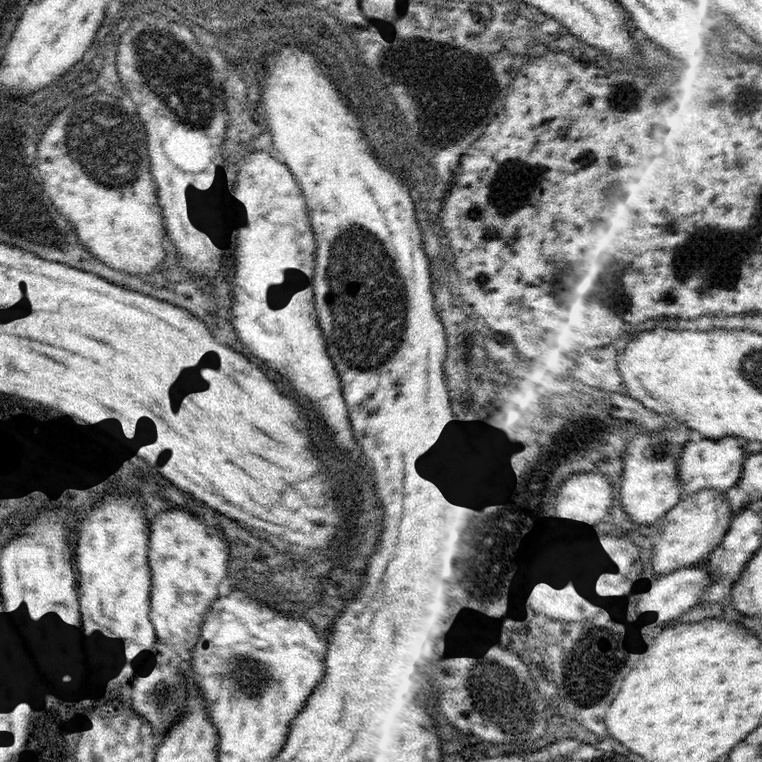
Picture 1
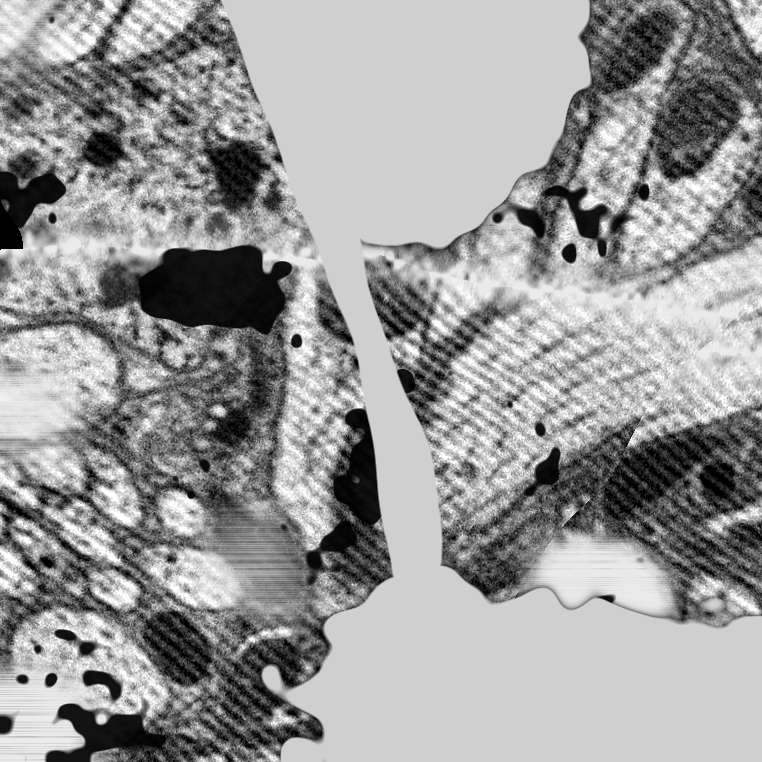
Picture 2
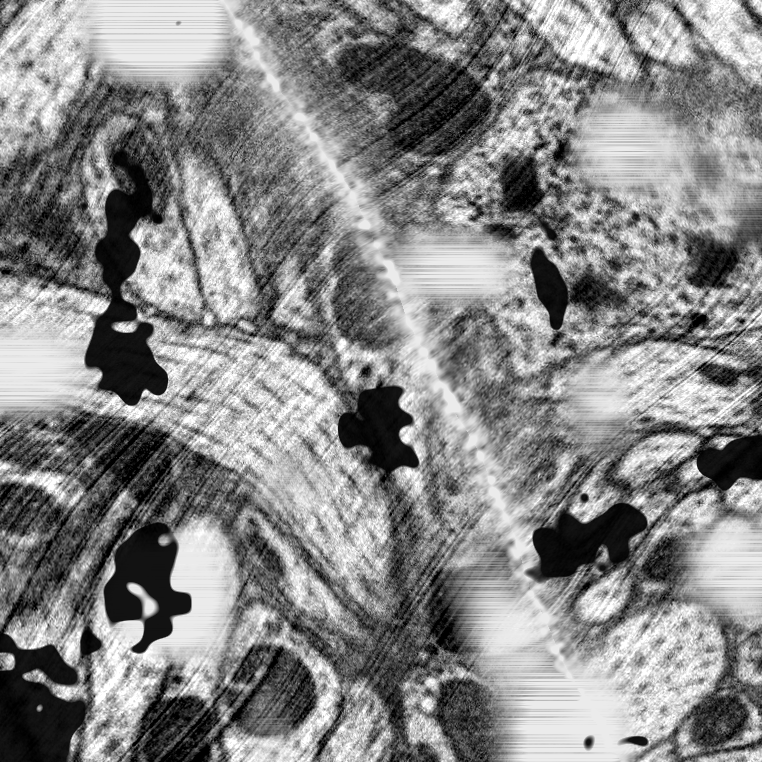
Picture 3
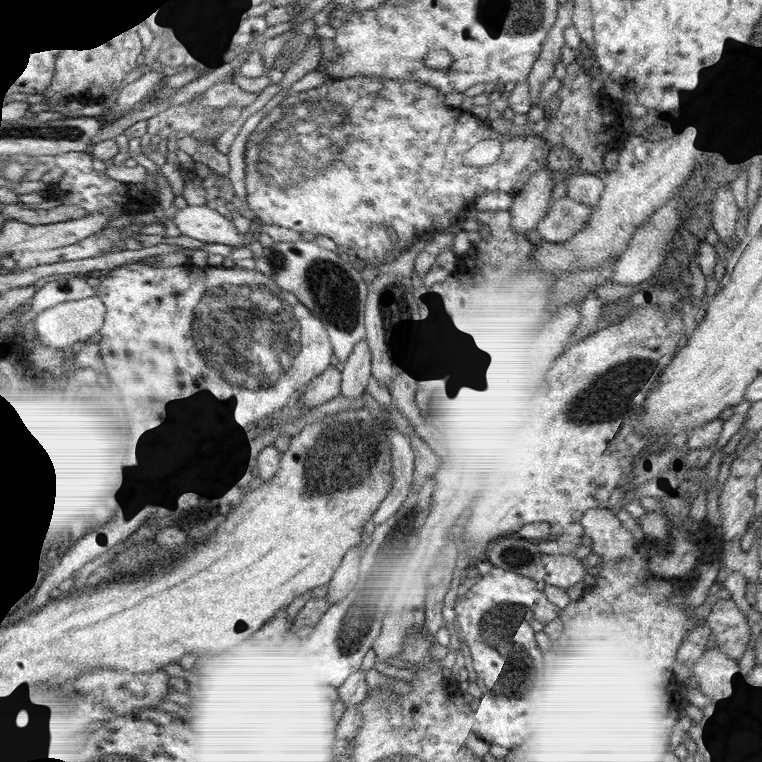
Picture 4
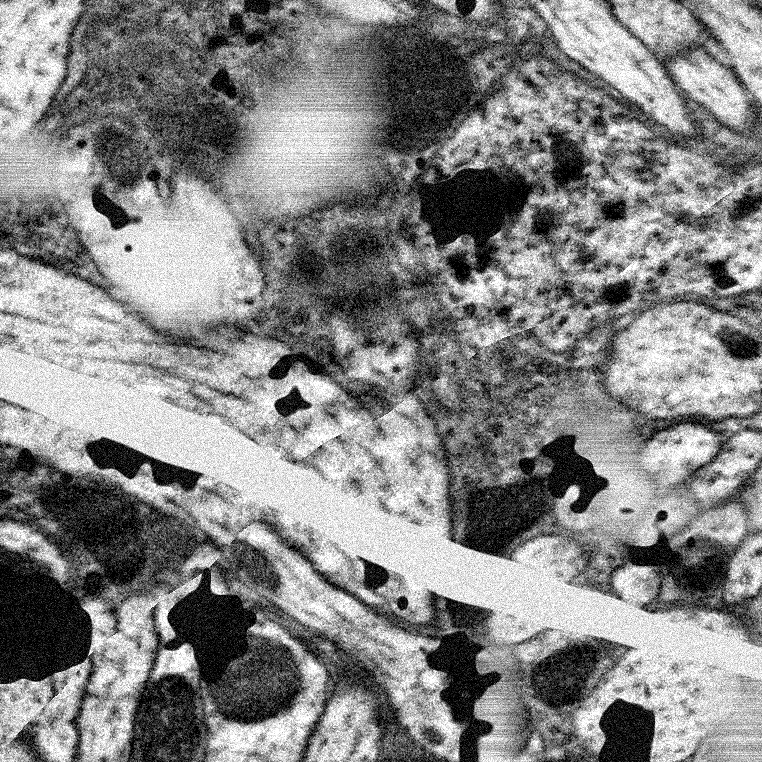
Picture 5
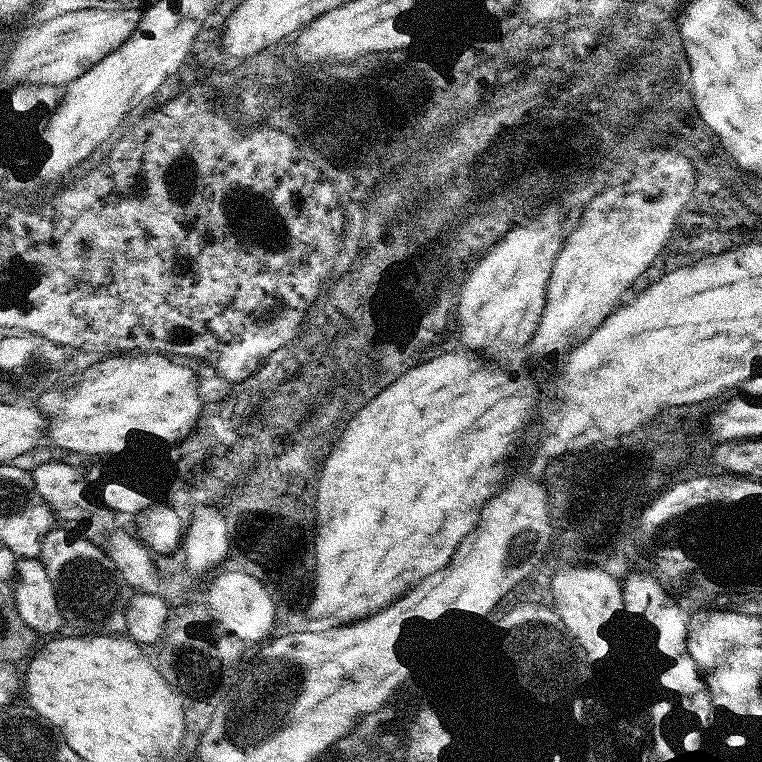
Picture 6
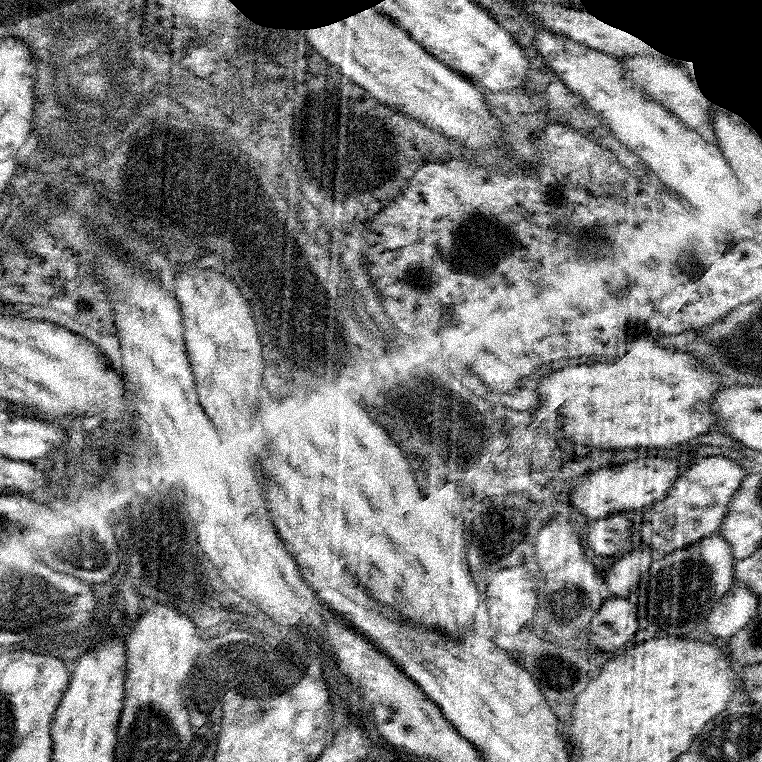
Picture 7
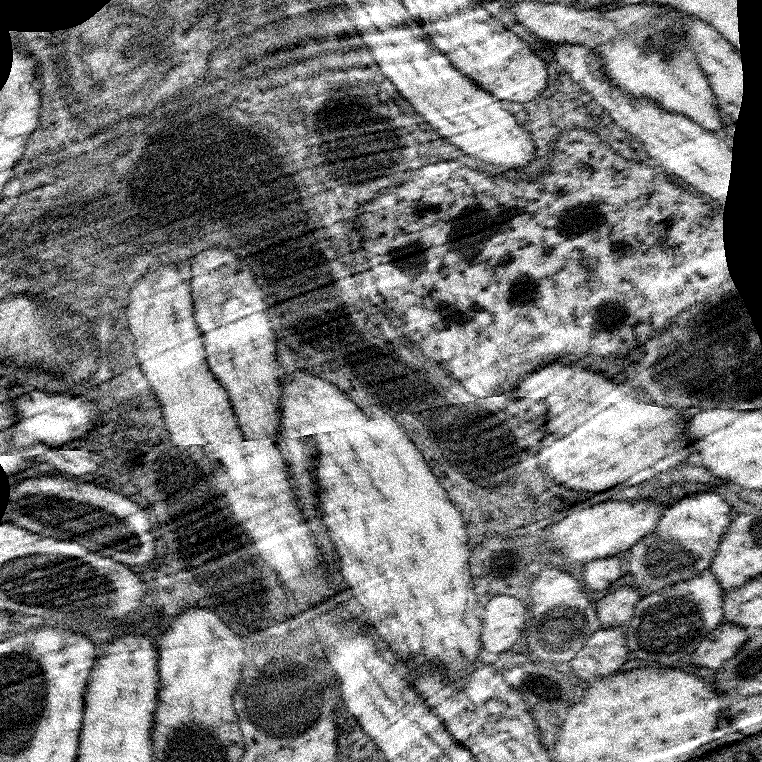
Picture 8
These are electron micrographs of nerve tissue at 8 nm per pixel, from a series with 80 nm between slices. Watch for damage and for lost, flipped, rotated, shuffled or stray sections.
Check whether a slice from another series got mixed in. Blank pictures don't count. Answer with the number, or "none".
4

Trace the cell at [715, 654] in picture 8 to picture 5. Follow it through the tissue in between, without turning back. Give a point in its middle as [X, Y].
[751, 565]

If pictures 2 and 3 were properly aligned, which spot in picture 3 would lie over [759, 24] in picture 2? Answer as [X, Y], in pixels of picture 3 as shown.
[71, 52]

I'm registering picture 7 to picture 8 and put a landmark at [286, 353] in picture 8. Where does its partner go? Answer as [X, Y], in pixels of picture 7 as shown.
[279, 390]

